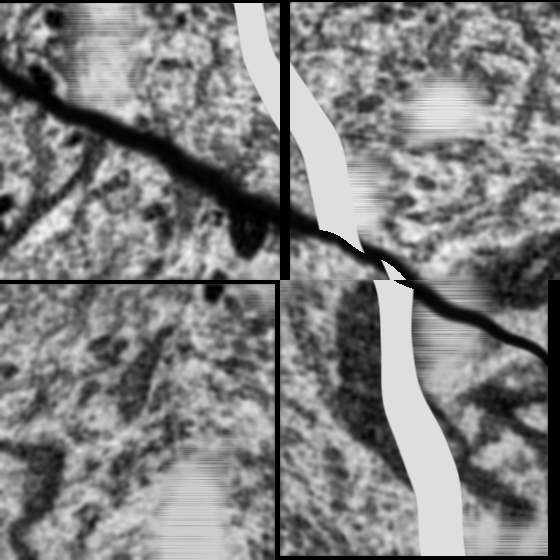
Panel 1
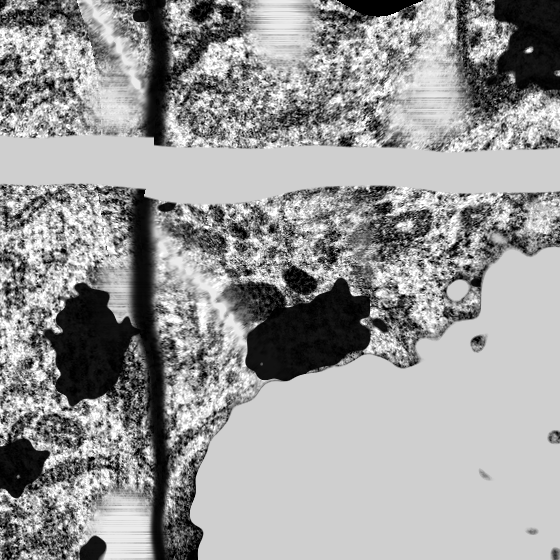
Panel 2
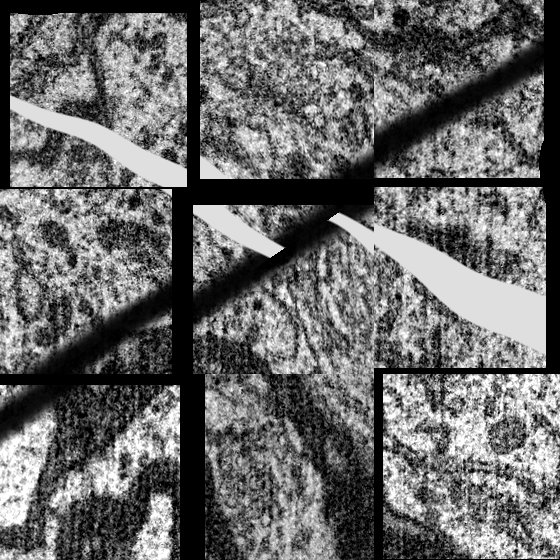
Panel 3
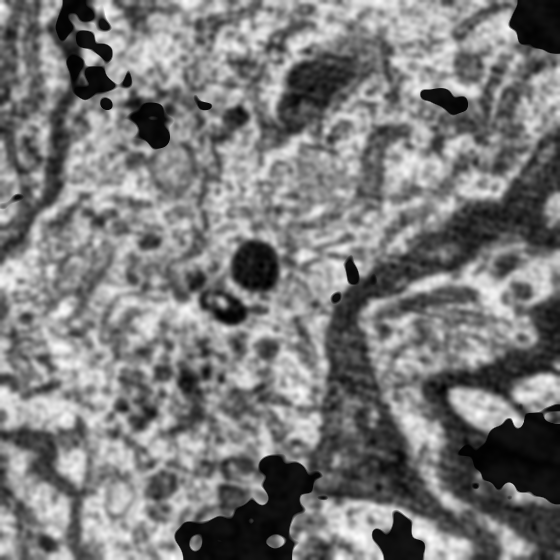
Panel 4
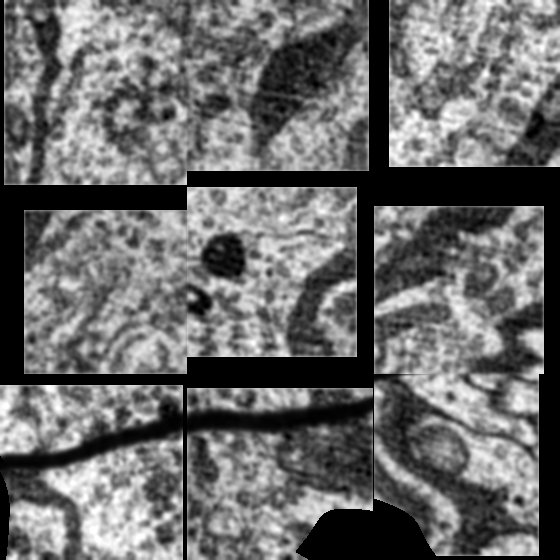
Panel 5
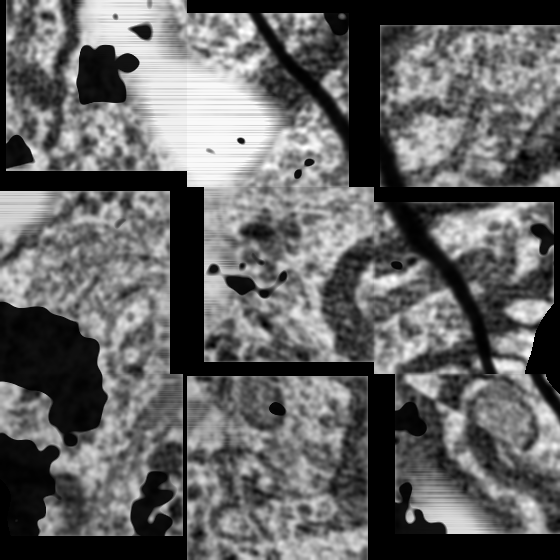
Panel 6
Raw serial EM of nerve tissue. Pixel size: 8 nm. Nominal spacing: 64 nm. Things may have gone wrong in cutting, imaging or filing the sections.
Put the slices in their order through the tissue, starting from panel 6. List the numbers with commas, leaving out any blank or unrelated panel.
6, 5, 4, 3, 2, 1

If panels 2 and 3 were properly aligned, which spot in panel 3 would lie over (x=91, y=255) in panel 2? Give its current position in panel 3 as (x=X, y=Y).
(x=459, y=199)

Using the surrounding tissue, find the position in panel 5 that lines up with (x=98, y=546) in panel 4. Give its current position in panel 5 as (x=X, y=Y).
(x=103, y=559)

